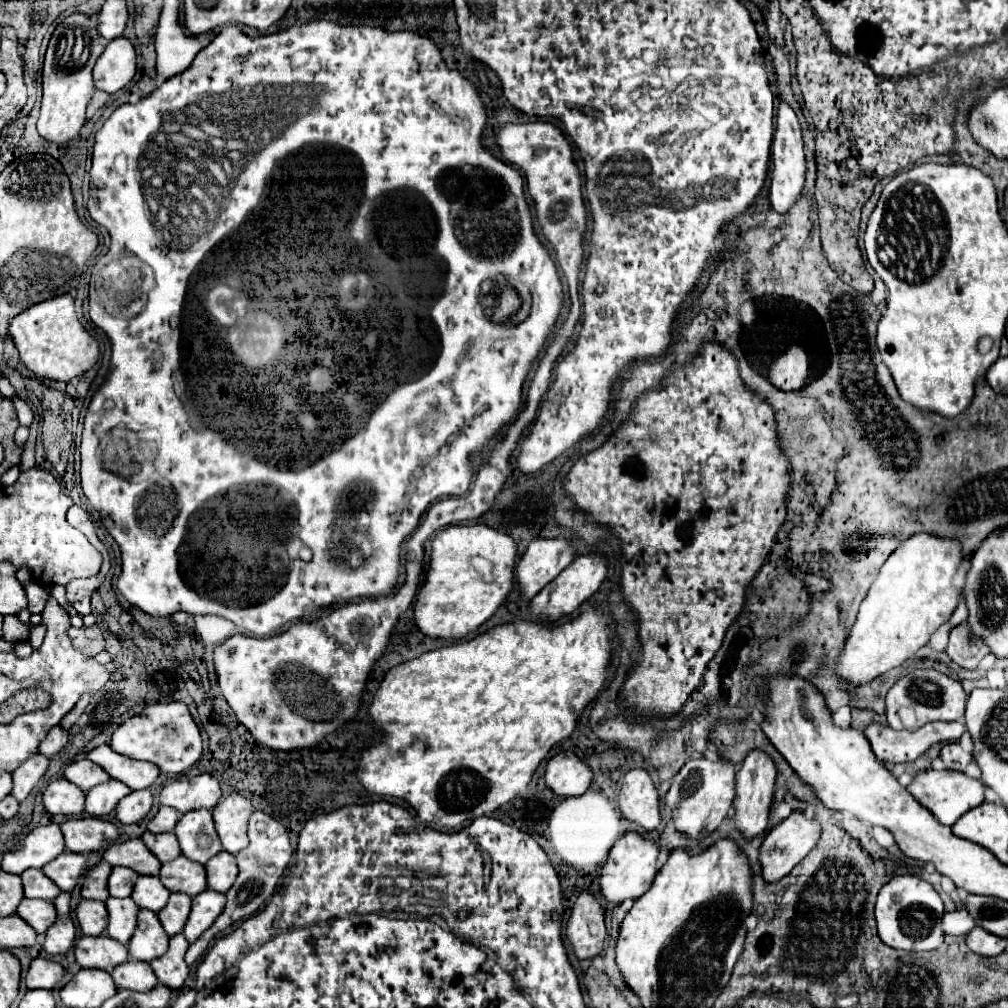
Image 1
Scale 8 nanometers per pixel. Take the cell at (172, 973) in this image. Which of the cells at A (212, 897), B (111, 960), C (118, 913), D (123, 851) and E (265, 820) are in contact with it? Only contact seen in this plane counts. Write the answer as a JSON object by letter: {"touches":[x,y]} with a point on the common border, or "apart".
{"A":{"touches":[185,937]},"B":"apart","C":"apart","D":"apart","E":{"touches":[184,956]}}

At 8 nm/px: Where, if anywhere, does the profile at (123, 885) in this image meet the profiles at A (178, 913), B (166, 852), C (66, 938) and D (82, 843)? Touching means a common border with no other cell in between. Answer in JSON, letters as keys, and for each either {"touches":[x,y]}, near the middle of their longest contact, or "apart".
{"A":"apart","B":"apart","C":"apart","D":"apart"}

